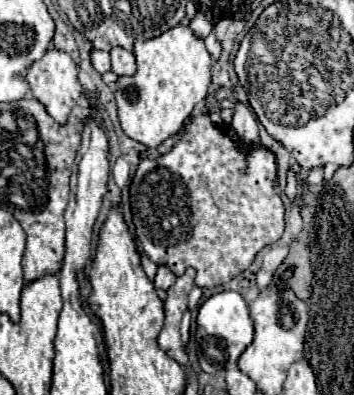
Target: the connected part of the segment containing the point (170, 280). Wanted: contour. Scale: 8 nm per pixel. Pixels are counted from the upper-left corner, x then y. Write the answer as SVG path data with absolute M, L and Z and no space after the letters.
M159 265L157 267L157 275L155 275L155 287L167 291L173 283L175 283L175 275L165 265Z

